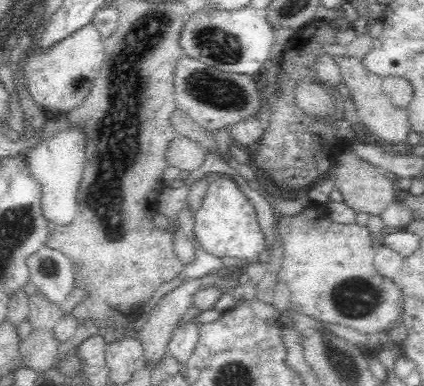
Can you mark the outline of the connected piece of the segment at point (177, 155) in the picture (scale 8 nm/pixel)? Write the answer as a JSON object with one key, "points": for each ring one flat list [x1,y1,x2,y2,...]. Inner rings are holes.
{"points":[[178,136,167,150,167,166,181,172,194,172,205,162,205,150,196,142]]}

